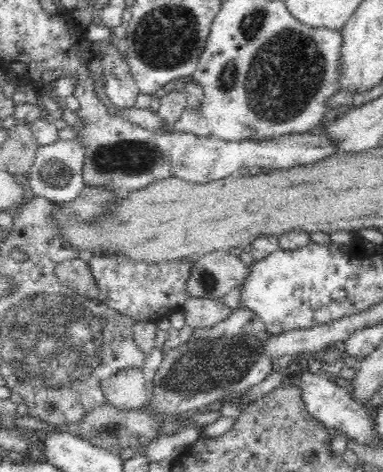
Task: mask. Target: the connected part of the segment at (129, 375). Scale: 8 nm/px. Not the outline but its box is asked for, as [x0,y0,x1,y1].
[102,368,149,409]

